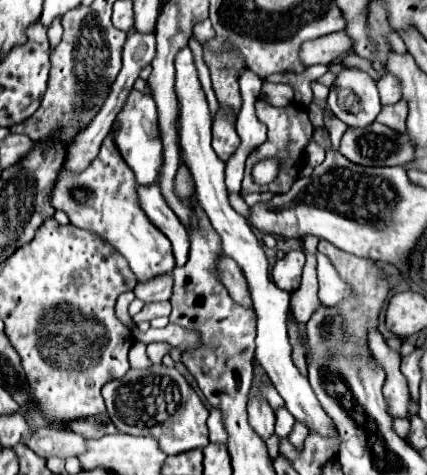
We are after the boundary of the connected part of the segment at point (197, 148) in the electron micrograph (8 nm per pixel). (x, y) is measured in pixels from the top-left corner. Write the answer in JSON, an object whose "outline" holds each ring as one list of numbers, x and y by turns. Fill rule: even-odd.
{"outline":[[189,46,179,50,179,54,175,56,175,68,177,68,175,92,177,92,179,108,181,108,181,114,179,114,179,144,181,144,183,162,189,166,191,174,193,174,199,206,205,210,205,214,211,220,211,226,221,236,223,254,237,262,237,266,243,270,243,276,247,280,249,294,251,294,251,300,253,300,253,308,255,308,255,314,257,314,257,340,255,340,257,352,255,352,255,360,265,368,273,386,277,388,277,392,285,400,287,410,297,420,305,422,309,426,309,430,315,430,315,432,321,432,321,434,333,434,331,418,325,414,319,400,315,398,307,376,303,376,291,360,291,344,289,344,289,338,287,338,289,292,277,288,275,282,269,278,269,262,267,262,267,256,263,252,263,246,255,238,247,220,241,214,237,214,227,200,227,186,225,186,225,180,223,180,225,162,219,160,215,150,211,148,211,120,213,118,211,118,207,96,201,88,199,72,195,68,195,60,193,60,193,54,191,54]]}

